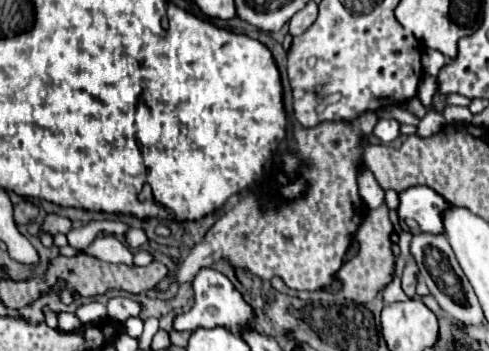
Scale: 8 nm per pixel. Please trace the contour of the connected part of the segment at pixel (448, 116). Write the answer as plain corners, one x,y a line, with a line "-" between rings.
445,106
443,108
443,116
447,121
447,124
470,124
473,118
472,113
469,111
468,107
462,106

